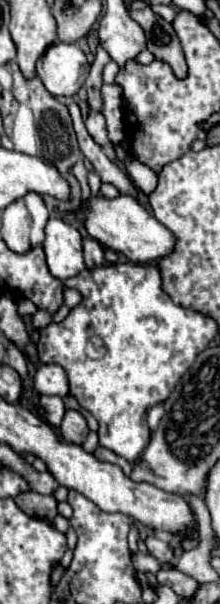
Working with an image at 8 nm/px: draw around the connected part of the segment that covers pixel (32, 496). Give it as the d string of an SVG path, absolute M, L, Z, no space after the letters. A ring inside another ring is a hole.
M26 491L16 497L16 503L30 517L42 517L42 519L48 517L48 521L52 521L54 515L58 515L56 499L52 495L40 495L36 491Z

